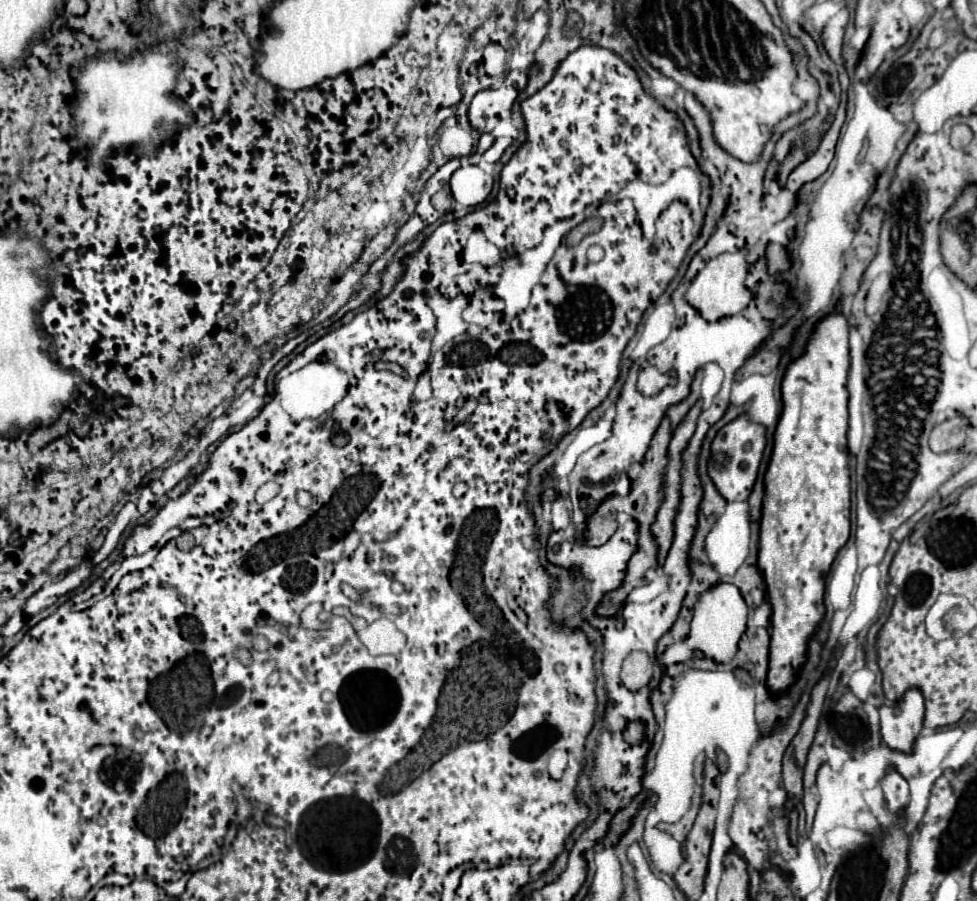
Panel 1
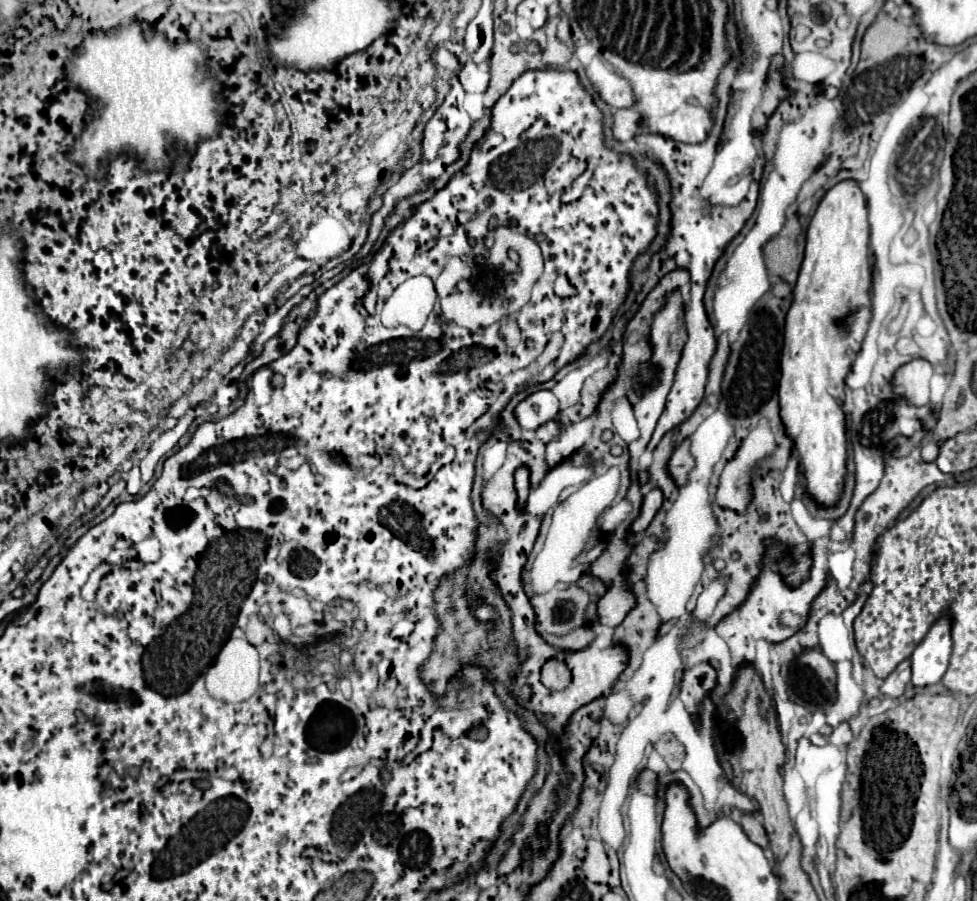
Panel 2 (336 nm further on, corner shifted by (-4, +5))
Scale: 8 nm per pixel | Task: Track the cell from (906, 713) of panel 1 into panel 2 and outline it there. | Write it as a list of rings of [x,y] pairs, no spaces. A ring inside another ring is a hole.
[[[940,618],[932,630],[924,636],[924,642],[916,646],[912,654],[912,684],[914,686],[930,686],[942,680],[948,660],[952,654],[952,626],[948,626],[948,618]]]

